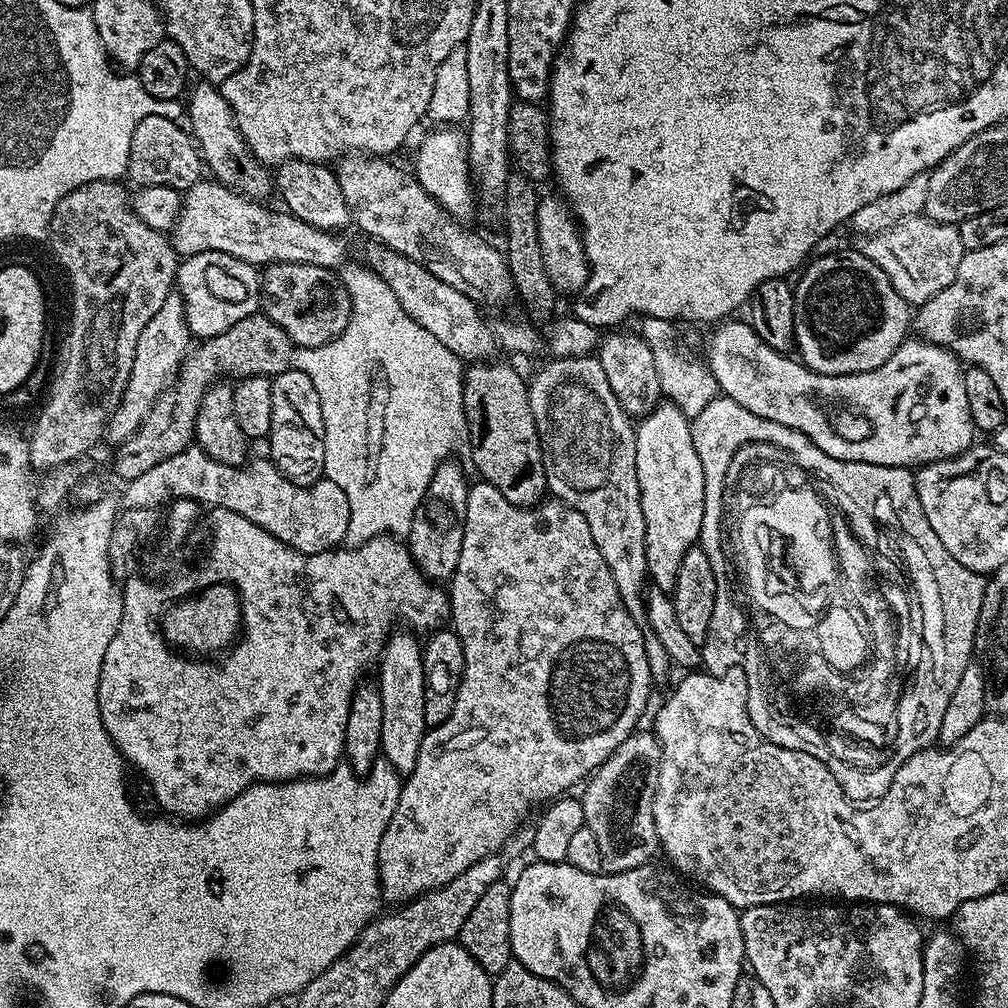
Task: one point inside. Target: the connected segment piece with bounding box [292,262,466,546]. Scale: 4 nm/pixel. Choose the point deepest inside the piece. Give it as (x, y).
(392, 396)

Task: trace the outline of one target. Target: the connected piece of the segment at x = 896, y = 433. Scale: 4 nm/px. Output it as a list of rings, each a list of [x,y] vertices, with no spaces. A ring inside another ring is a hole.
[[[909,338],[890,354],[890,358],[882,365],[869,372],[859,372],[858,374],[846,374],[845,376],[831,376],[830,374],[818,374],[811,372],[807,366],[799,362],[792,364],[793,357],[785,354],[780,360],[732,360],[732,392],[729,397],[734,402],[748,400],[746,410],[750,414],[758,414],[758,418],[770,418],[770,422],[782,422],[784,426],[790,426],[790,430],[798,430],[818,446],[830,458],[839,460],[849,460],[850,462],[866,462],[874,466],[890,466],[891,468],[911,469],[913,466],[921,464],[937,464],[940,460],[955,460],[957,456],[967,453],[973,447],[974,429],[970,418],[970,406],[966,406],[966,382],[964,381],[964,368],[962,361],[950,351],[937,344],[932,344],[923,338]]]

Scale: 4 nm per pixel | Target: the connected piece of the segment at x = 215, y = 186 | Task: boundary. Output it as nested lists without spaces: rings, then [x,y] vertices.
[[[201,179],[183,195],[181,214],[172,231],[173,248],[183,257],[218,252],[257,266],[309,264],[336,270],[345,263],[348,248],[336,237],[339,235],[302,222],[286,210],[276,212],[260,204],[217,180]]]

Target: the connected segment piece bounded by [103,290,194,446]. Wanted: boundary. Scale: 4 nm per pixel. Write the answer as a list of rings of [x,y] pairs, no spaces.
[[[172,291],[162,302],[162,310],[146,322],[146,330],[142,330],[142,338],[138,338],[138,350],[134,352],[134,366],[130,370],[130,382],[124,391],[124,397],[113,411],[112,419],[104,428],[103,439],[109,440],[112,446],[119,446],[126,442],[138,430],[140,421],[147,416],[154,406],[156,399],[171,386],[180,372],[180,363],[190,351],[194,337],[188,330],[186,314],[184,313],[184,300],[179,291]]]

